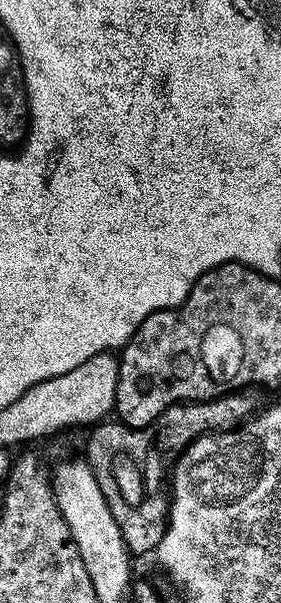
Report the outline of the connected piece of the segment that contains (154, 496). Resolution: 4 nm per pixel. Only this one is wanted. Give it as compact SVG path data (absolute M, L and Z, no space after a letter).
M255 389L230 390L216 399L174 403L148 427L126 427L118 421L103 421L90 428L85 458L93 469L93 477L97 477L97 485L101 485L101 493L105 493L109 513L113 513L113 521L117 521L117 529L121 529L121 537L125 537L132 556L154 552L165 533L167 516L171 513L167 478L175 460L194 439L216 431L231 431L252 418L261 407L258 393Z

